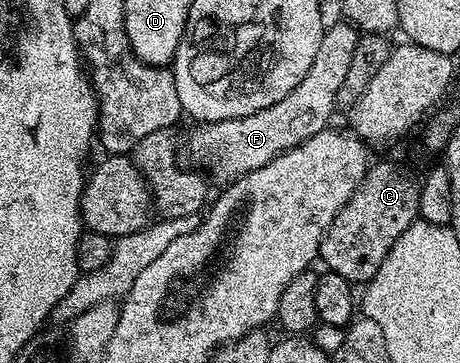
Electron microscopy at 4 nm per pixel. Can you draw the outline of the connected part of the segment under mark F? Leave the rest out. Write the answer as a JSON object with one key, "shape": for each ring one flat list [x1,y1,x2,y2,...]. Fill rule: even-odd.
{"shape":[[342,22,335,23,332,27,330,24,324,30,321,37,321,49,317,49,317,57,313,57,313,65,309,65,309,73,305,73,305,77,301,77,301,85,297,85,297,89,285,93,285,97,281,97,281,101,269,105,269,109,249,113,249,117,195,125,195,128,187,135,188,160,186,159,186,162,192,168,206,173,212,180,215,178,219,185,226,185,234,183,239,176,249,173,253,169,261,169,261,165,269,165,269,161,273,161,281,153,301,145,309,137,328,130,330,123,327,122,330,121,331,114,337,111,337,93,349,73,349,64,353,61,353,52,357,50,357,41,361,34,354,22]]}

